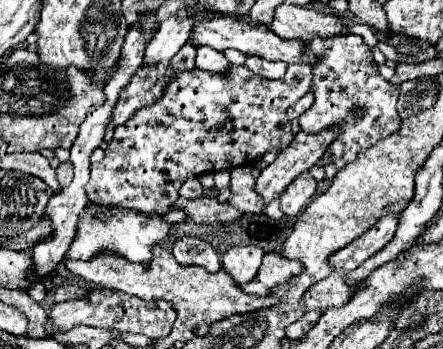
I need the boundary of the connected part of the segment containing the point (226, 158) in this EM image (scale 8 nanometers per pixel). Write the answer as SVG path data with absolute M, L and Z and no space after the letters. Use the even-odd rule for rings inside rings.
M232 65L230 73L226 75L206 73L200 69L180 73L168 85L160 101L140 109L130 117L130 121L118 125L104 159L90 165L90 181L86 185L90 201L98 205L118 205L120 209L142 213L156 211L164 215L178 199L178 189L186 179L252 163L270 149L286 149L288 143L294 139L286 109L310 91L310 81L312 73L308 65L290 65L286 77L278 81L258 77L256 73L250 73L250 69L240 65Z

